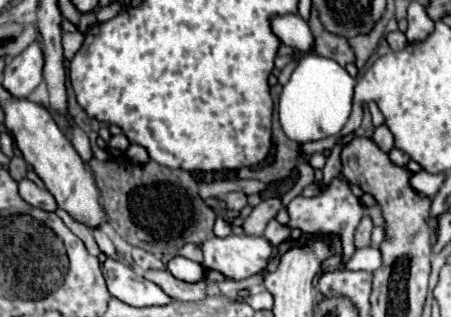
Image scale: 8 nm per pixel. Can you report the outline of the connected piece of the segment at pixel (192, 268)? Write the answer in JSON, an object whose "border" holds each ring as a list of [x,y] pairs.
{"border":[[[174,257],[174,259],[170,259],[168,271],[170,271],[176,279],[182,279],[182,281],[188,281],[188,283],[194,283],[194,281],[204,279],[204,269],[202,269],[202,265],[200,265],[200,263],[194,263],[194,261],[190,261],[190,259],[184,259],[184,257]]]}

